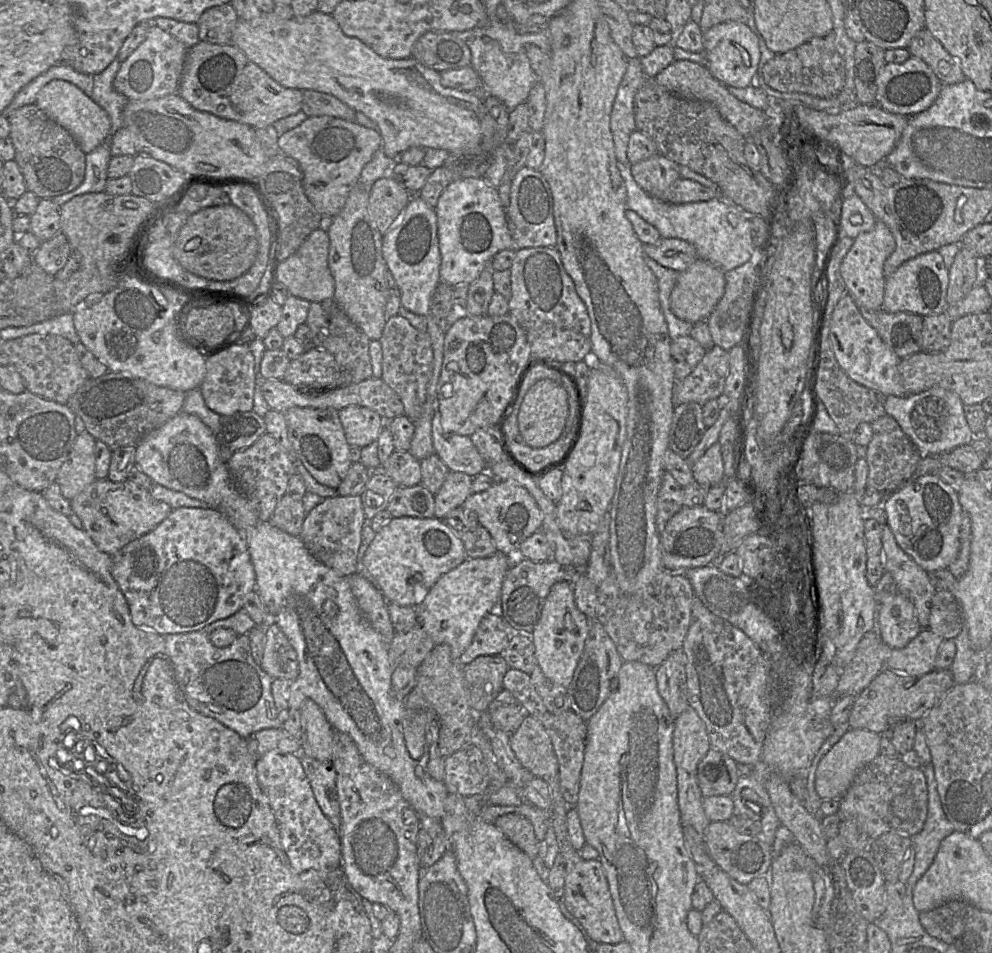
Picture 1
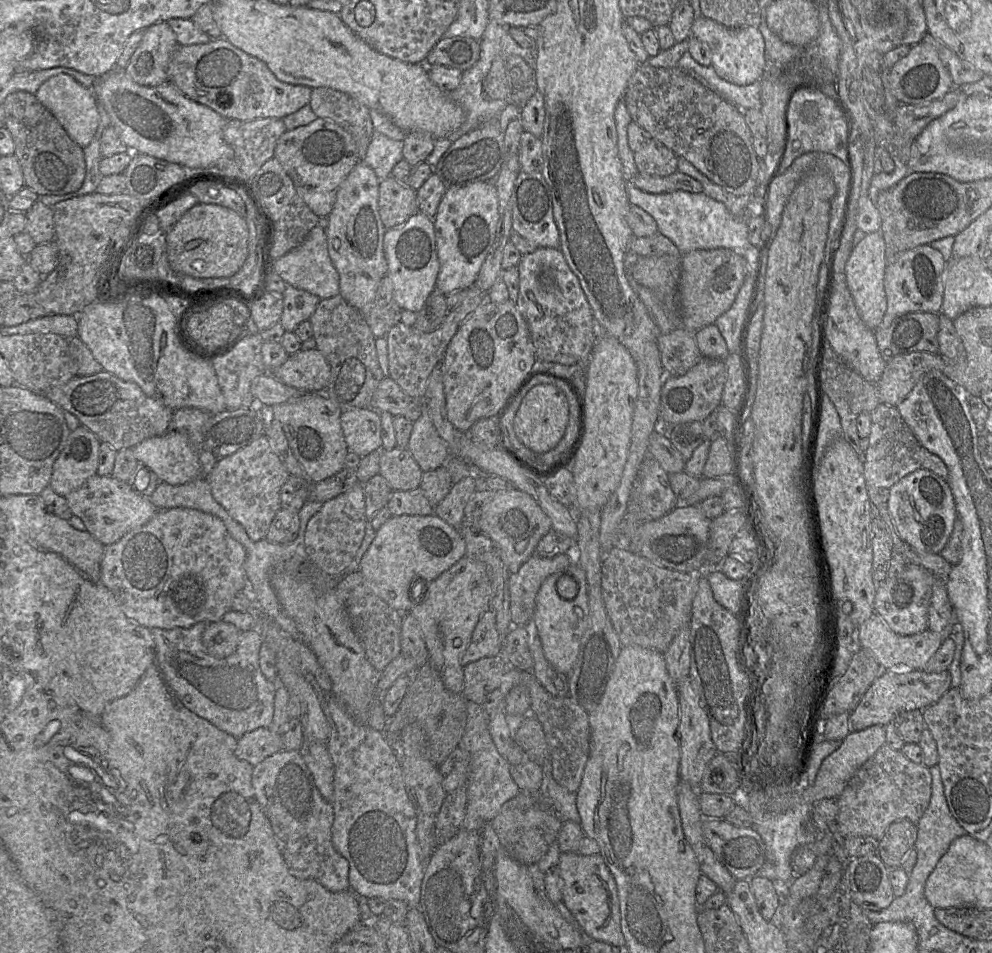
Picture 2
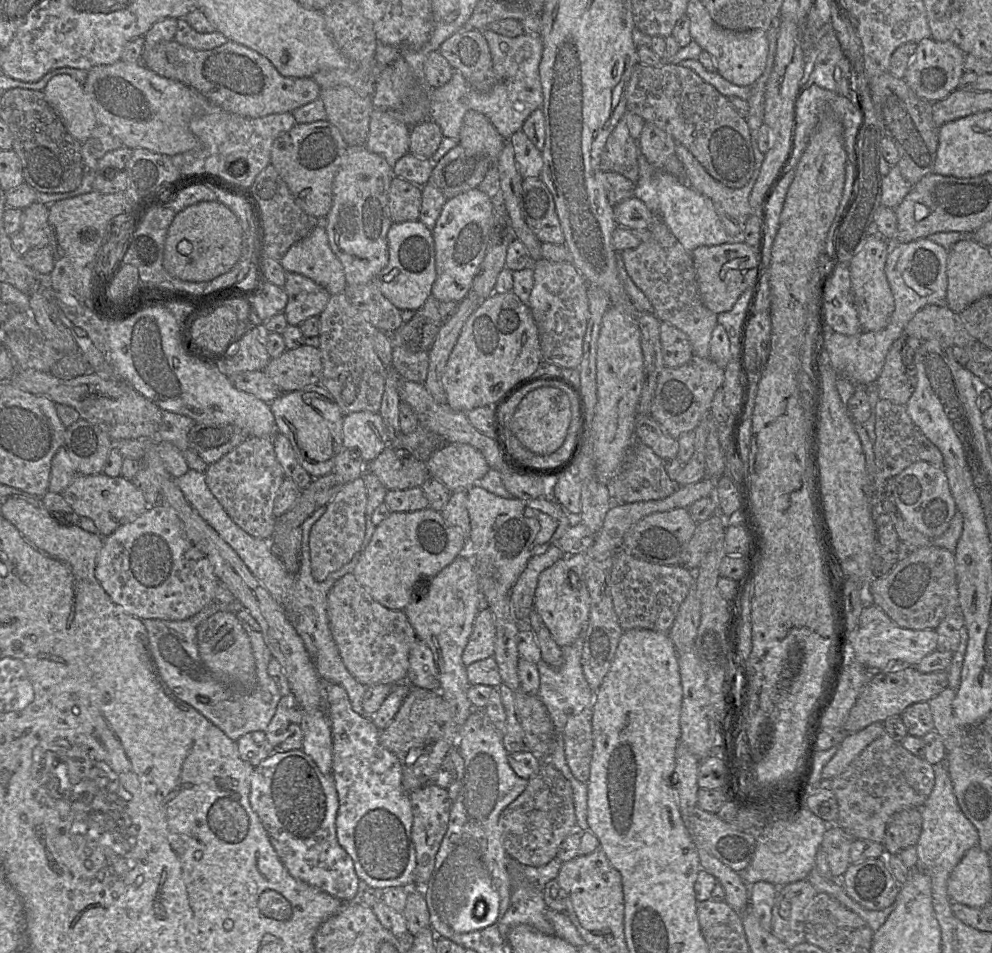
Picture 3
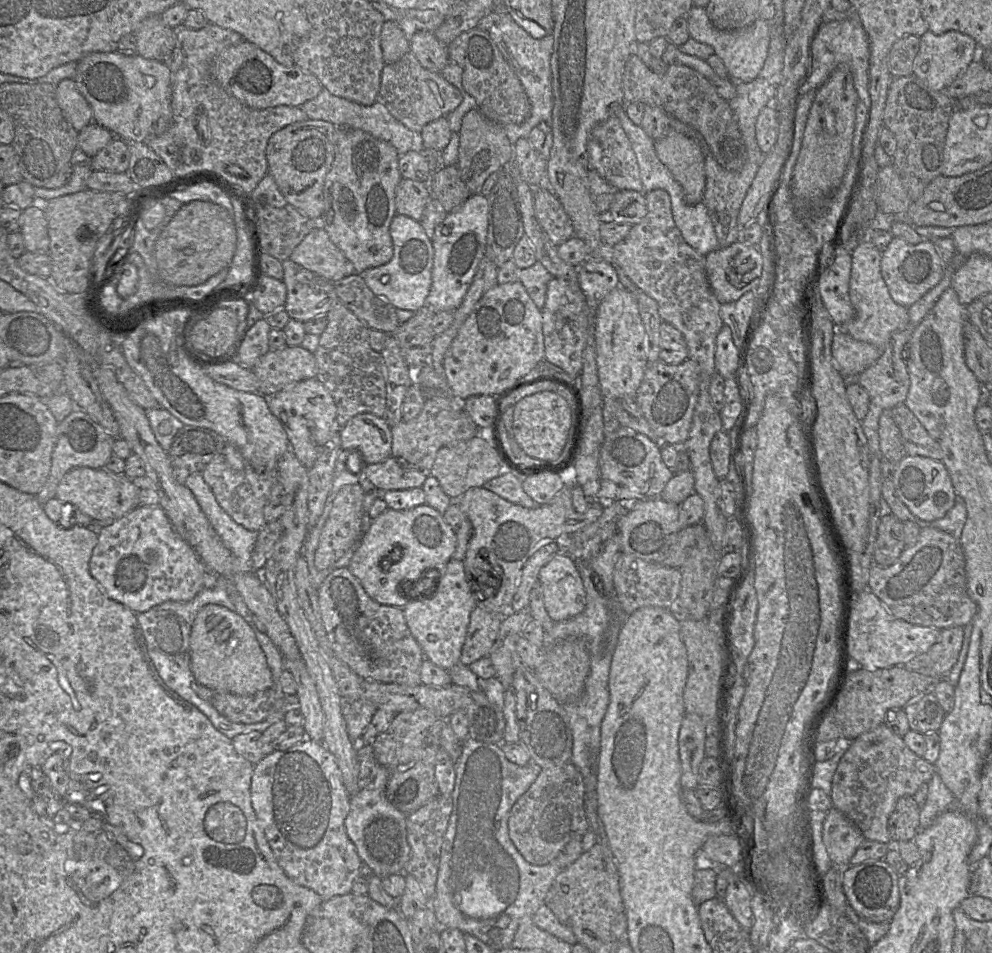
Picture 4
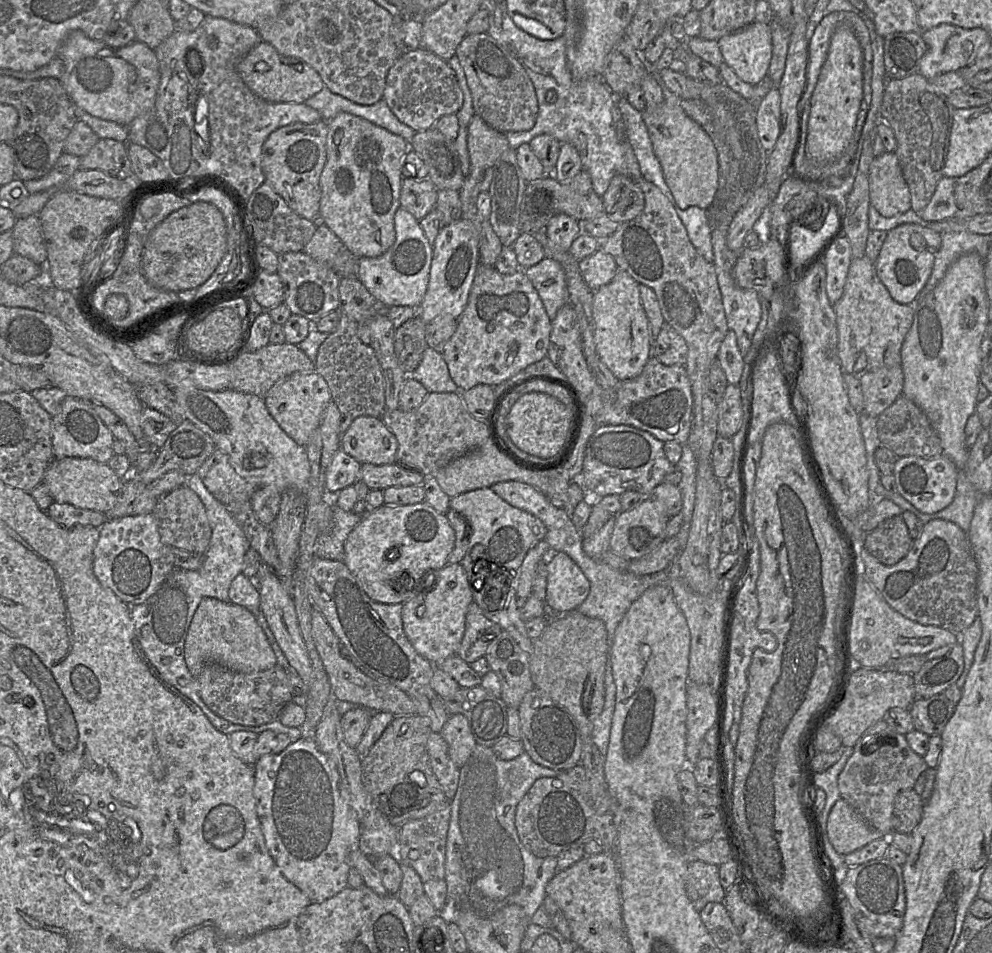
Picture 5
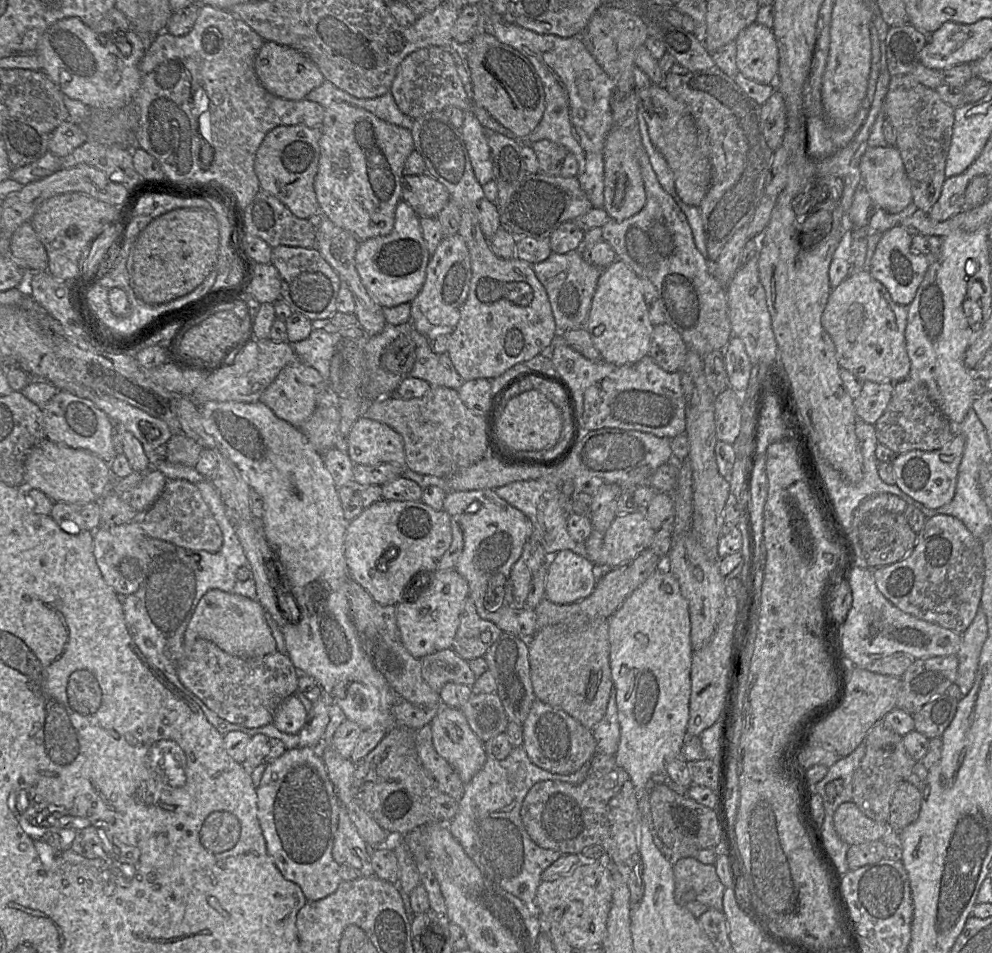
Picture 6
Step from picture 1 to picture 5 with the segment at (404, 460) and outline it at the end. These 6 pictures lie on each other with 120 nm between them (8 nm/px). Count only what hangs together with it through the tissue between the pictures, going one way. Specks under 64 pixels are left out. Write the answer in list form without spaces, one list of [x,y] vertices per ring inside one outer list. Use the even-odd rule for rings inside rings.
[[[398,462],[384,465],[364,463],[361,465],[359,480],[370,489],[384,490],[388,487],[404,487],[423,484],[426,477],[419,471]]]

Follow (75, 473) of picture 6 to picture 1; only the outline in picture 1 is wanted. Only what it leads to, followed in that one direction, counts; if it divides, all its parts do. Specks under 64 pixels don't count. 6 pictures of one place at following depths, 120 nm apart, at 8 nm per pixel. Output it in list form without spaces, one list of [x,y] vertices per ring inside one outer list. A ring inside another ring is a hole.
[[[96,479],[70,500],[71,508],[84,525],[84,530],[103,552],[112,556],[129,542],[157,527],[172,511],[165,502],[154,499],[149,489],[127,480],[113,482]]]

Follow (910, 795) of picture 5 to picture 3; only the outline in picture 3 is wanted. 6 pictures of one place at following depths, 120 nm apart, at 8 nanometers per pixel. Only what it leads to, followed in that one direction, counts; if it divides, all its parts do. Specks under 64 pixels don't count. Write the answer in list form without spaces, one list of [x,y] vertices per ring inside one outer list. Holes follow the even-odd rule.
[[[918,808],[902,809],[891,816],[883,846],[886,855],[899,855],[907,847],[915,846],[922,831],[922,816]]]

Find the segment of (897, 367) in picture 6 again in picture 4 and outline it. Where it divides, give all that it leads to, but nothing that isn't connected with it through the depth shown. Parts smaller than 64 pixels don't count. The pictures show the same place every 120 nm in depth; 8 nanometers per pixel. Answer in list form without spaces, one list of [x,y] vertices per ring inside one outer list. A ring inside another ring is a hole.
[[[864,241],[853,251],[849,296],[855,316],[839,330],[844,330],[854,339],[870,343],[884,351],[895,332],[910,328],[910,320],[908,308],[894,302],[889,293],[881,274],[881,259],[882,253],[871,241]]]

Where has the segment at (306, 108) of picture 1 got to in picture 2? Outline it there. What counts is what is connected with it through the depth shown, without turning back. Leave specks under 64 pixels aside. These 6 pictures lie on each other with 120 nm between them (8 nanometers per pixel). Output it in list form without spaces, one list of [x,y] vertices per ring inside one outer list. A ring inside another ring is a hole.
[[[329,87],[312,88],[309,106],[317,117],[332,120],[352,137],[360,159],[374,132],[370,109],[352,96]]]

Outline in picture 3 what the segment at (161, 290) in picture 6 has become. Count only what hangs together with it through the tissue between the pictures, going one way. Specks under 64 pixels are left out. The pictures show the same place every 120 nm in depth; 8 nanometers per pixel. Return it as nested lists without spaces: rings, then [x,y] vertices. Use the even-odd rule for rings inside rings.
[[[202,201],[176,213],[164,244],[163,266],[173,277],[186,282],[209,282],[229,272],[242,252],[242,228],[235,214],[218,201]]]

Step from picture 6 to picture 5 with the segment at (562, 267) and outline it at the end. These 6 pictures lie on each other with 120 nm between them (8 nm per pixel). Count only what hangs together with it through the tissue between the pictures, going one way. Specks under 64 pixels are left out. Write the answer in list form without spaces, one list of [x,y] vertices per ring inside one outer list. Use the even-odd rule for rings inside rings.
[[[544,258],[524,272],[538,292],[545,311],[552,321],[558,310],[569,303],[566,276],[561,264],[551,258]]]

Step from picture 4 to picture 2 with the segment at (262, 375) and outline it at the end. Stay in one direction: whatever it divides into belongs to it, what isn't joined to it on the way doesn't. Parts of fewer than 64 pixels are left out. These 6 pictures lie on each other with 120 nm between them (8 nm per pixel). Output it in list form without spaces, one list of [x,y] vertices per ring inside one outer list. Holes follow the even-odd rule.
[[[318,349],[290,354],[285,363],[267,373],[304,393],[325,393],[330,382],[330,365]]]

